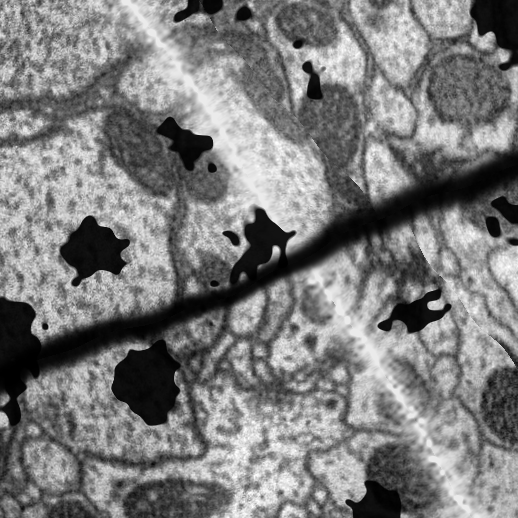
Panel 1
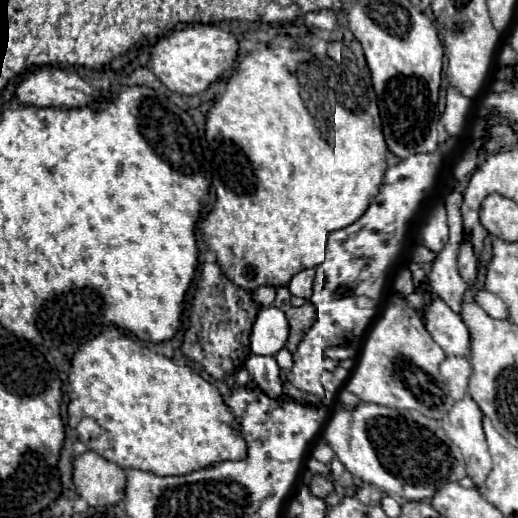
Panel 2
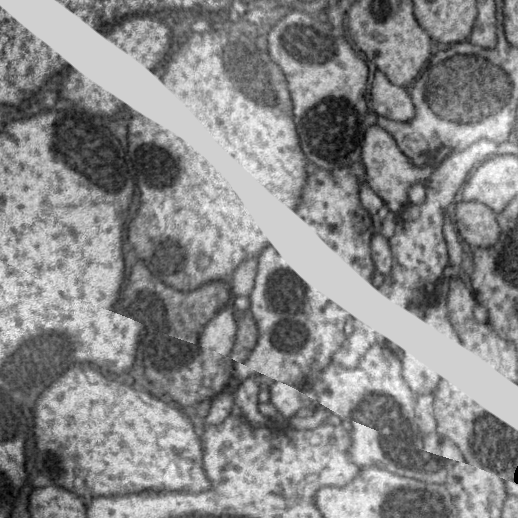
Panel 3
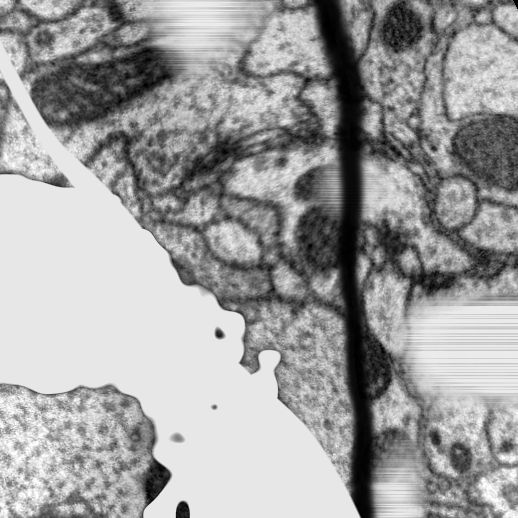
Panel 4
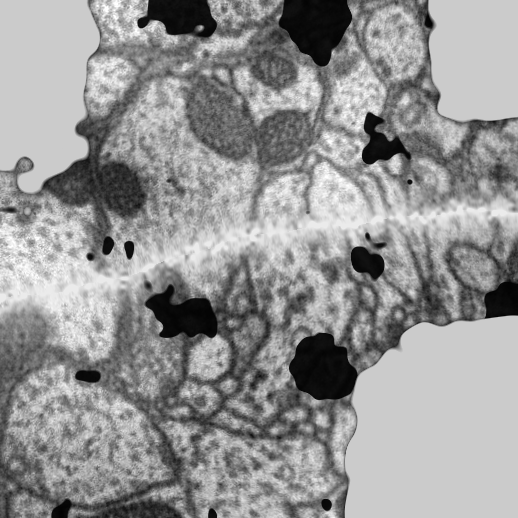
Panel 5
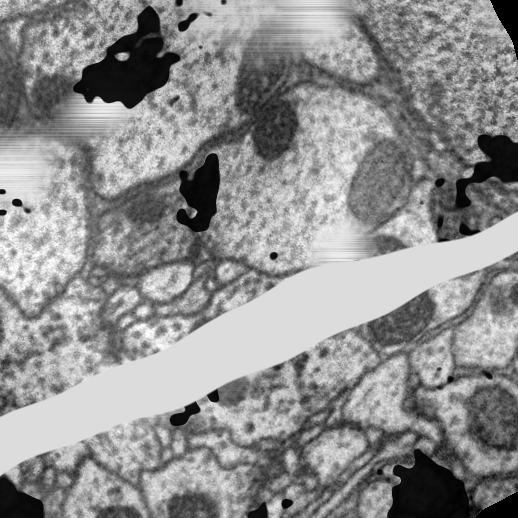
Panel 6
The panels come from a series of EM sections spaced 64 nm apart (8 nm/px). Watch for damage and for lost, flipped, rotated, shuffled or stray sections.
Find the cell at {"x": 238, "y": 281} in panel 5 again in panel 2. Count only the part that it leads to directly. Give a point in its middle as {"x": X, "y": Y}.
{"x": 301, "y": 284}

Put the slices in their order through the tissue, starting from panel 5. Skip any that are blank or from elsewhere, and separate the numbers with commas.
5, 2, 6, 1, 3, 4

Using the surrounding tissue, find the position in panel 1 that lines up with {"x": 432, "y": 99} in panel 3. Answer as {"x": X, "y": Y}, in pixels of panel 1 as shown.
{"x": 431, "y": 100}

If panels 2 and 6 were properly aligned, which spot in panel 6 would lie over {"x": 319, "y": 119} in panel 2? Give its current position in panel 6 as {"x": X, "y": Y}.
{"x": 359, "y": 178}

